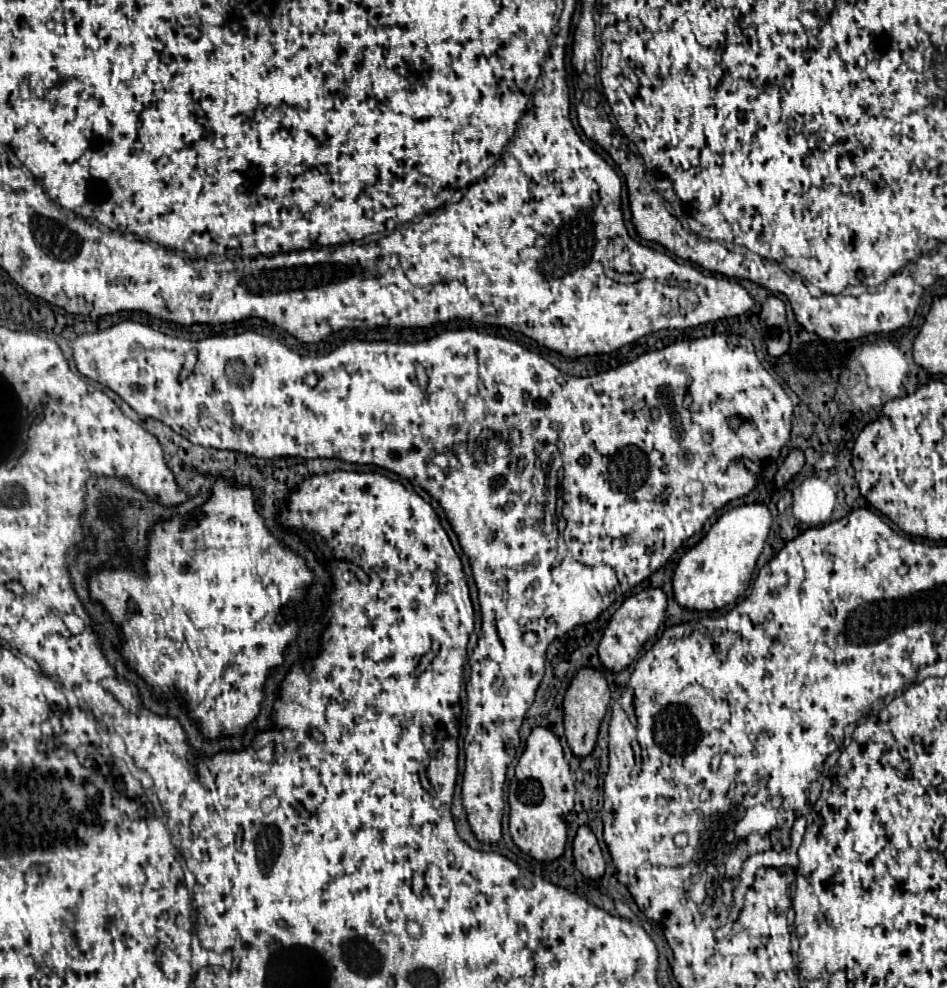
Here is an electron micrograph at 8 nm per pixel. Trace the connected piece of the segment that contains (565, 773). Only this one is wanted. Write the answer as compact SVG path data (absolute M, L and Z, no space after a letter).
M534 727L522 757L516 765L516 777L508 789L510 835L516 847L536 861L554 861L564 853L568 839L566 815L574 807L574 779L564 759L558 737L546 727Z

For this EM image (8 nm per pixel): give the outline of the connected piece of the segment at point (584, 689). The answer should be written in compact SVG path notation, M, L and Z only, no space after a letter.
M582 669L578 671L578 675L574 677L572 685L568 687L566 695L564 695L564 729L566 729L566 741L572 749L572 753L580 759L588 757L592 753L592 749L596 747L596 737L598 737L598 729L600 723L606 715L610 703L610 691L606 685L606 679L600 671L596 669Z

